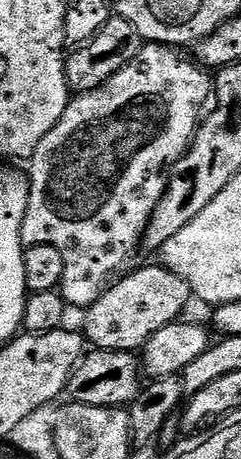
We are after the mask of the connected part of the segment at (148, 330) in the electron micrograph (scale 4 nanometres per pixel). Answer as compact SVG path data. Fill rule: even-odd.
M164 266L139 268L128 276L122 276L104 288L97 302L86 309L87 321L81 328L86 343L92 349L138 353L153 338L153 334L178 321L184 315L182 312L186 310L187 303L193 300L192 290L186 281Z

